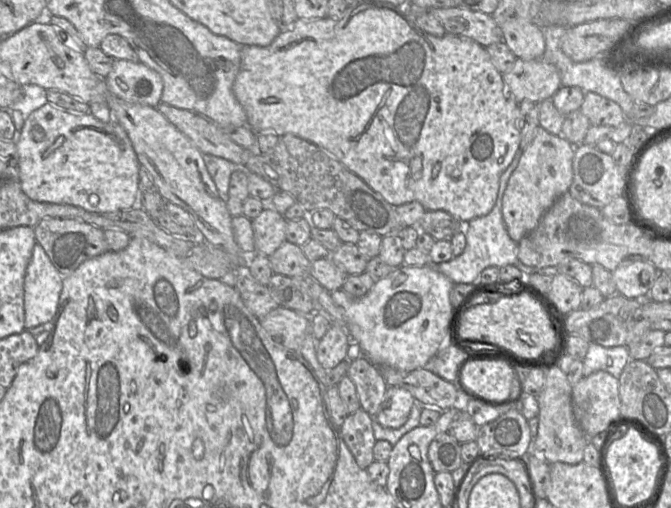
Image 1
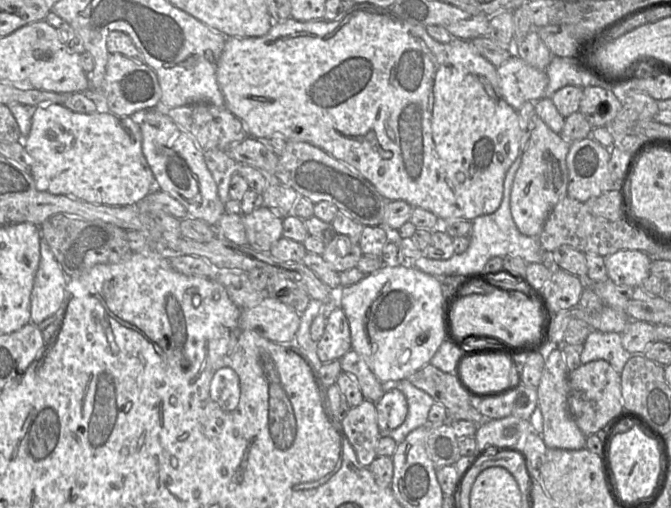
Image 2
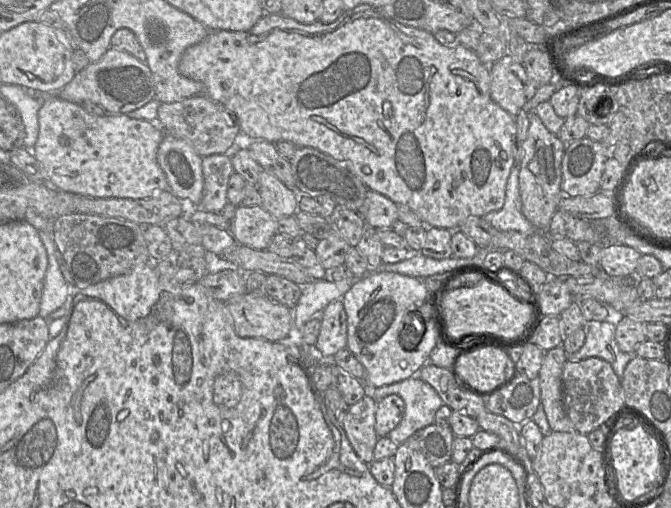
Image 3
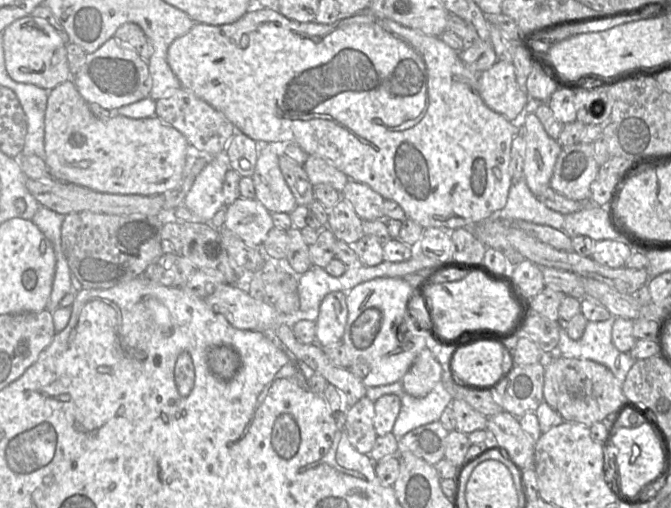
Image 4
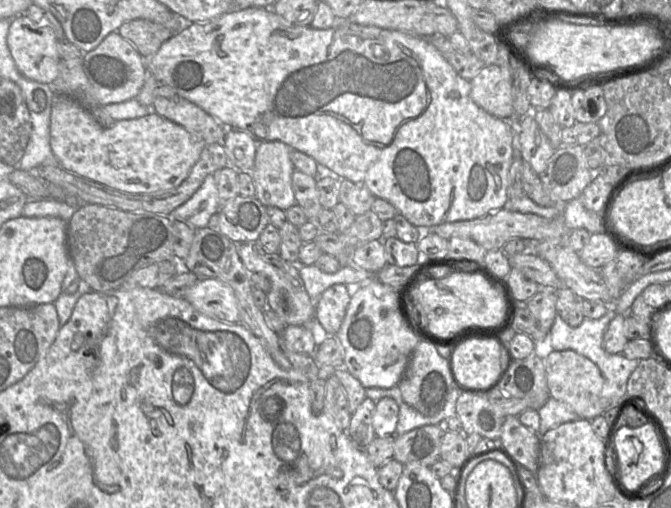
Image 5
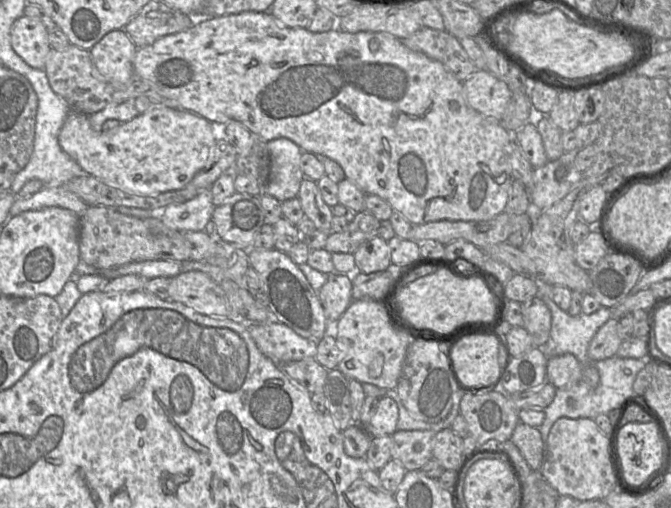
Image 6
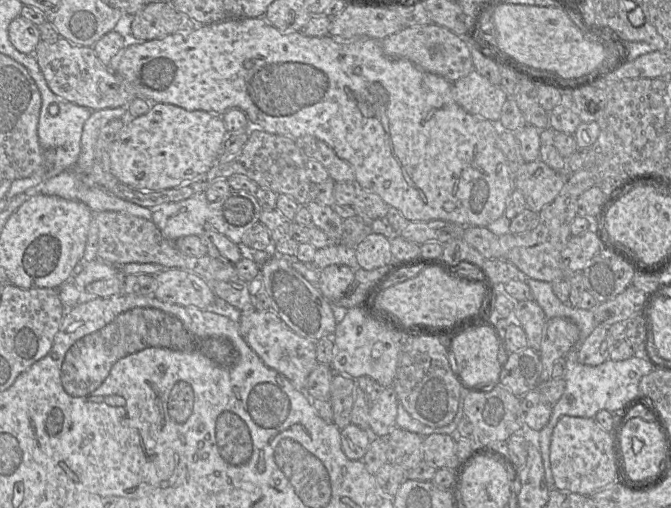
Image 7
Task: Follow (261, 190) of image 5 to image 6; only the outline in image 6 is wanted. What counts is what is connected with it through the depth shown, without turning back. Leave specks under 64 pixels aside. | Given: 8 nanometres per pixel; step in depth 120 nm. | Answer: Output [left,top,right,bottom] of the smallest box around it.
[262,138,303,202]

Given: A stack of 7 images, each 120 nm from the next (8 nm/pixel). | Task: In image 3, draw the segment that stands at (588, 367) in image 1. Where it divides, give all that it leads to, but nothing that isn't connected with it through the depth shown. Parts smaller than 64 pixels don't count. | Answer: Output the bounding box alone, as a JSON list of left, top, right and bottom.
[569,316,636,379]

